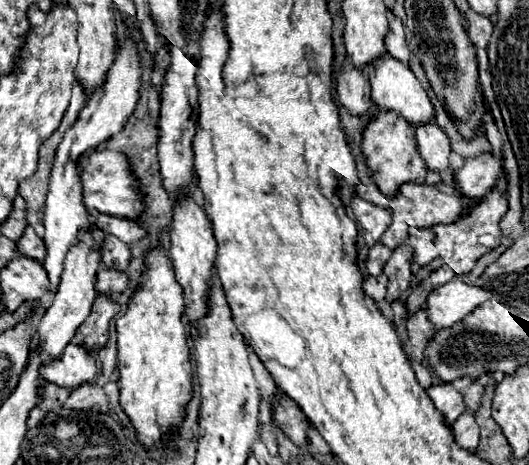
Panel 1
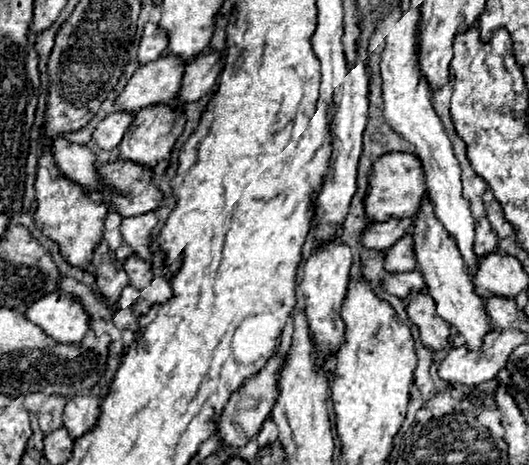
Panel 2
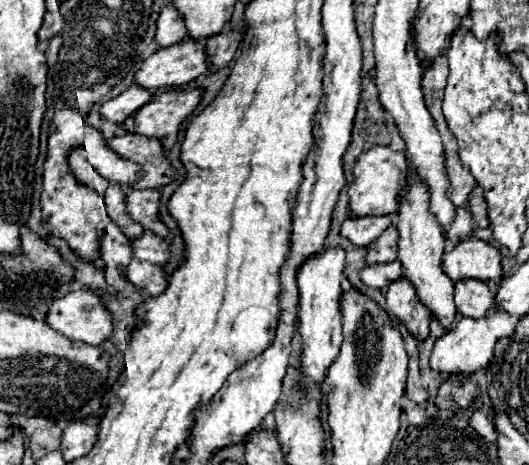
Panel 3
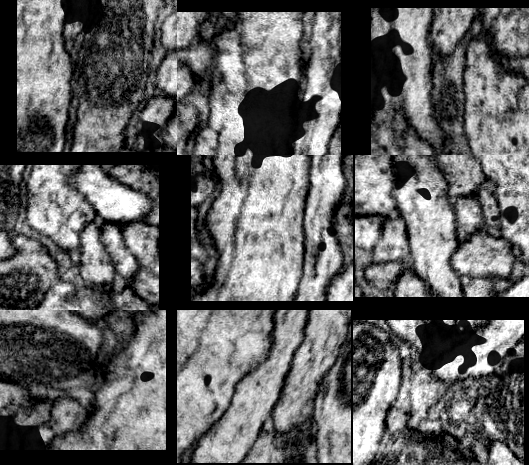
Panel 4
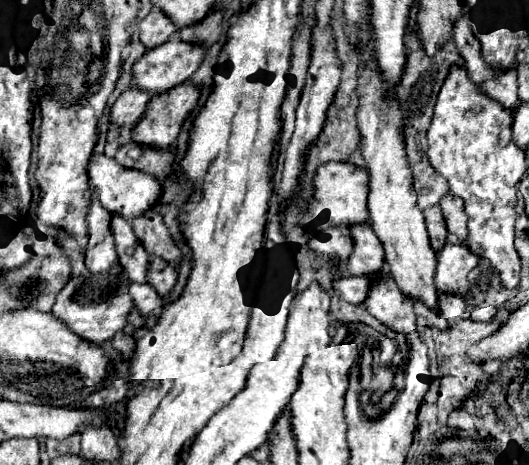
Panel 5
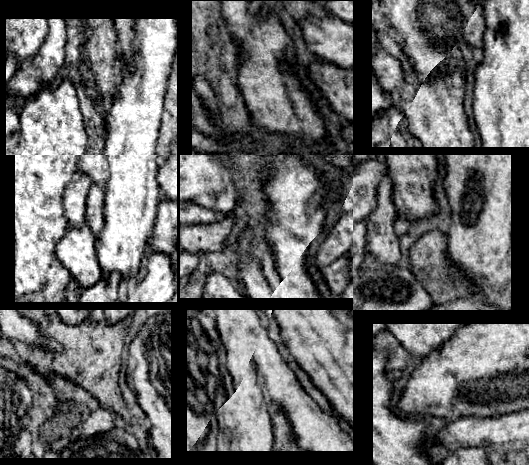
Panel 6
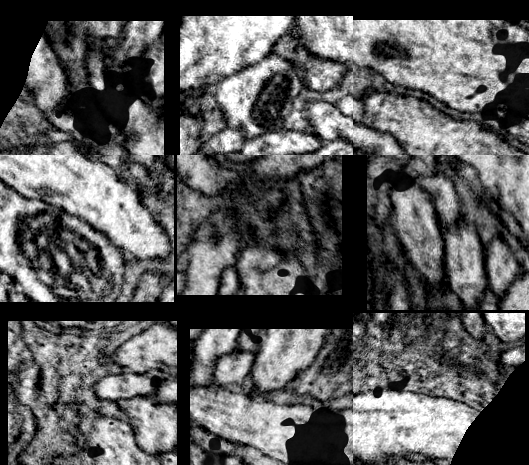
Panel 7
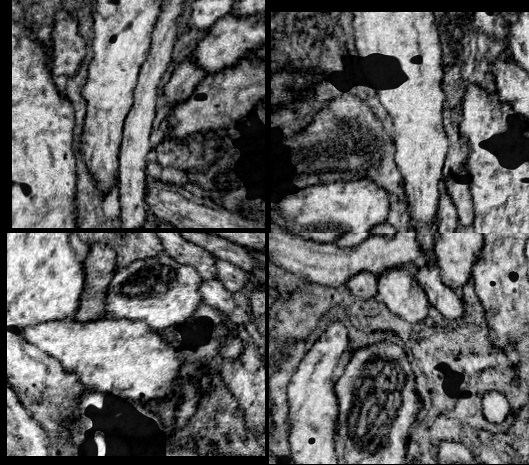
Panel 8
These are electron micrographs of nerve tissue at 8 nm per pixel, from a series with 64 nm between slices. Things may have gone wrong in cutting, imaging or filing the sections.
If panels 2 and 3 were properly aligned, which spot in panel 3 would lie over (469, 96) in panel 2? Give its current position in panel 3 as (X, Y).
(463, 92)

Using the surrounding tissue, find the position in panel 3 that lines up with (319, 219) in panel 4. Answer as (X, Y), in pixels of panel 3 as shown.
(304, 212)

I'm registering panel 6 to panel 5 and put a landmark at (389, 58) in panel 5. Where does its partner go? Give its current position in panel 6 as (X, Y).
(128, 72)

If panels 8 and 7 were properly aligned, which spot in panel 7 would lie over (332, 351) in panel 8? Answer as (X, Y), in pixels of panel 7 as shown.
(124, 228)

